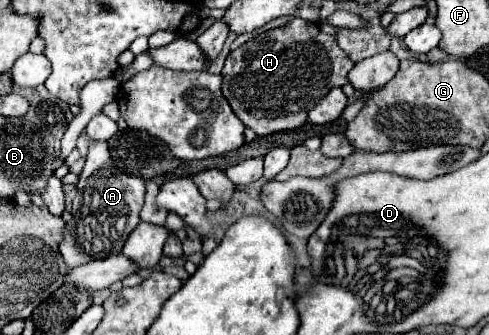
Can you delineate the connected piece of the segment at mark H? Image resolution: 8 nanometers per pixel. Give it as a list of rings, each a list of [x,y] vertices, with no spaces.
[[[293,18],[289,24],[269,30],[225,58],[223,96],[237,118],[257,136],[295,130],[305,124],[307,110],[331,88],[349,84],[347,74],[355,62],[339,48],[335,36],[321,32],[315,24]]]

